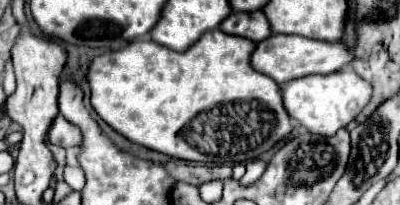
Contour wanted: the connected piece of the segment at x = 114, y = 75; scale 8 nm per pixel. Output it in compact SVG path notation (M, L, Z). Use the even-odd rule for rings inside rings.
M225 31L203 35L203 39L185 53L175 53L155 41L135 39L125 49L107 51L93 59L87 73L91 105L117 133L153 151L197 163L245 163L273 149L279 141L289 139L293 131L293 119L285 111L281 87L271 77L253 69L253 51L253 41Z

